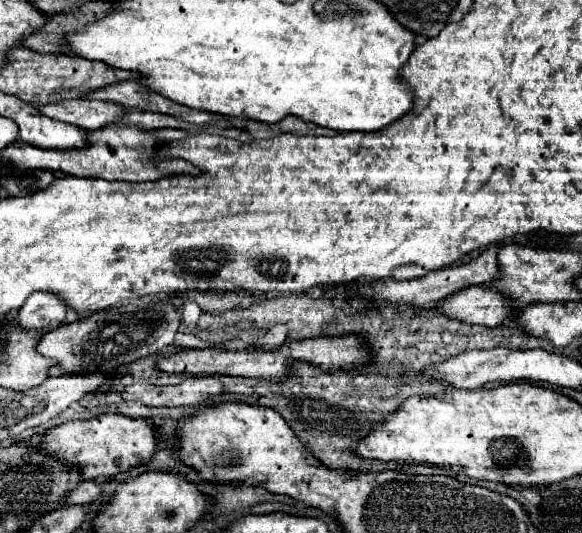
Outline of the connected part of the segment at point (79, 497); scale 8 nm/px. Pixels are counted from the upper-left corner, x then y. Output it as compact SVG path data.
M83 481L83 483L79 483L79 487L75 487L75 491L71 491L71 495L67 495L65 505L87 505L99 497L101 497L99 483L97 481Z

